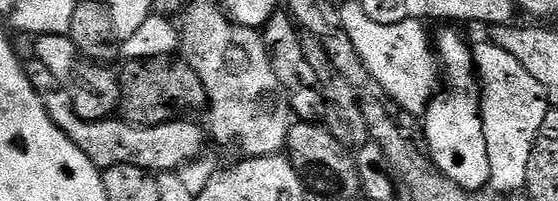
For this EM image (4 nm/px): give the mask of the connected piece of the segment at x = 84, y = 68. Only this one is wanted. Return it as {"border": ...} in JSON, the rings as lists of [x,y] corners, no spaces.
{"border":[[[68,35],[37,36],[35,42],[35,59],[45,62],[47,69],[53,73],[53,78],[61,82],[61,86],[73,102],[73,110],[81,114],[81,118],[89,122],[97,122],[116,115],[119,107],[119,78],[114,67],[87,59],[81,54],[81,50],[77,50],[77,46],[73,46]]]}

